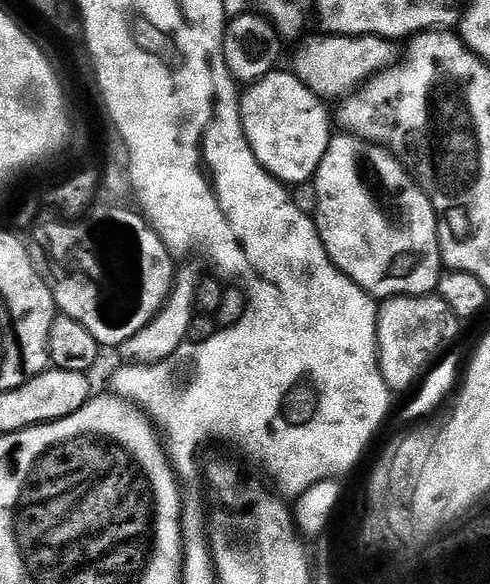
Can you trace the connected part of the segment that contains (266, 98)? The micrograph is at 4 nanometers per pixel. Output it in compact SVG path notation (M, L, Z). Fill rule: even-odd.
M273 70L259 80L249 83L248 89L243 89L240 97L240 117L246 138L258 158L258 162L275 180L285 186L295 186L309 183L315 177L318 166L326 154L329 144L333 143L333 121L330 112L327 112L325 101L315 96L304 83L297 78L294 72Z

